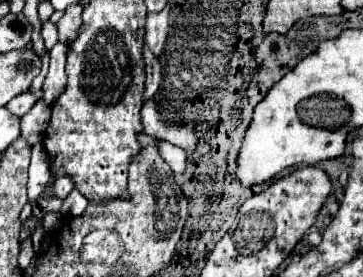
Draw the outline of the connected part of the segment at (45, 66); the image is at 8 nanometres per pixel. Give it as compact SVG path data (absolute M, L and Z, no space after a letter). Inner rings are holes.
M46 50L41 56L42 66L39 75L34 78L29 91L36 95L37 98L43 97L42 86L49 69L49 52Z

